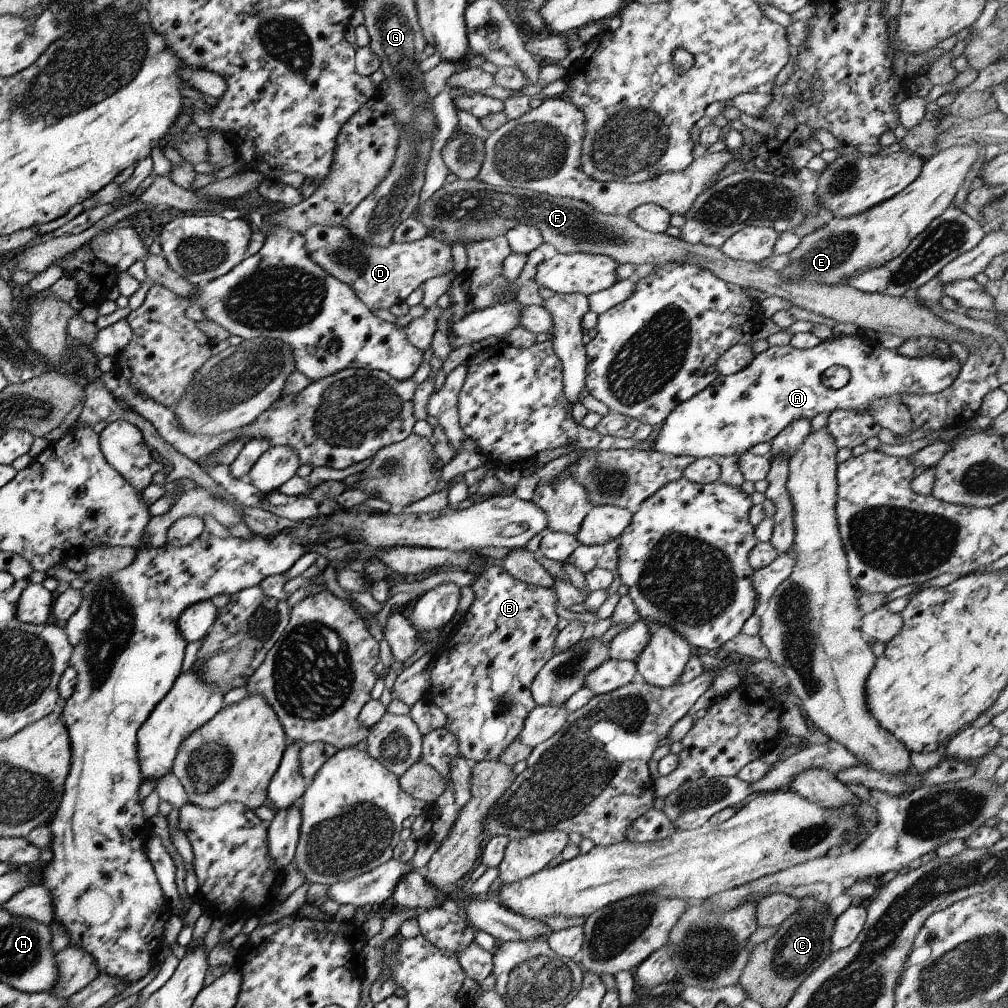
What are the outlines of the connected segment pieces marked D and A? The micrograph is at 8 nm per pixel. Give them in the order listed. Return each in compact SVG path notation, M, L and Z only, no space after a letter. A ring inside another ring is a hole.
M313 225L301 236L304 238L304 247L307 249L308 257L315 264L323 267L323 270L326 270L332 277L345 283L370 311L376 308L388 309L393 304L401 304L427 278L445 276L445 274L452 272L450 246L441 241L433 240L427 234L418 240L391 243L386 247L366 247L362 241L352 239L343 225L338 227Z
M855 334L848 337L824 339L810 349L799 350L789 344L767 347L766 350L755 353L751 362L748 362L735 374L717 375L703 390L675 406L663 420L661 426L655 428L652 434L651 449L671 456L690 456L694 459L740 455L758 442L770 443L772 438L787 426L788 422L793 422L795 419L810 420L818 412L830 413L835 409L857 409L868 412L868 404L874 401L875 397L894 395L897 398L899 393L913 393L914 395L938 393L957 378L960 366L955 356L923 355L910 358L880 346L869 346L869 342L861 340ZM828 366L847 368L850 374L847 384L837 390L825 388L821 383L821 374Z

